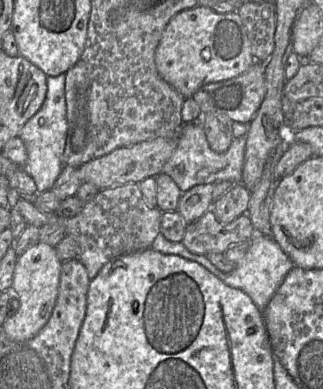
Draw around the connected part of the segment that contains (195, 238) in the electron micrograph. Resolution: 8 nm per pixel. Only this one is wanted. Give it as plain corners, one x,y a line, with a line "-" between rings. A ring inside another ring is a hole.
212,210
187,224
183,245
193,254
224,253
230,246
250,241
255,230
248,214
242,214
228,224
221,224

